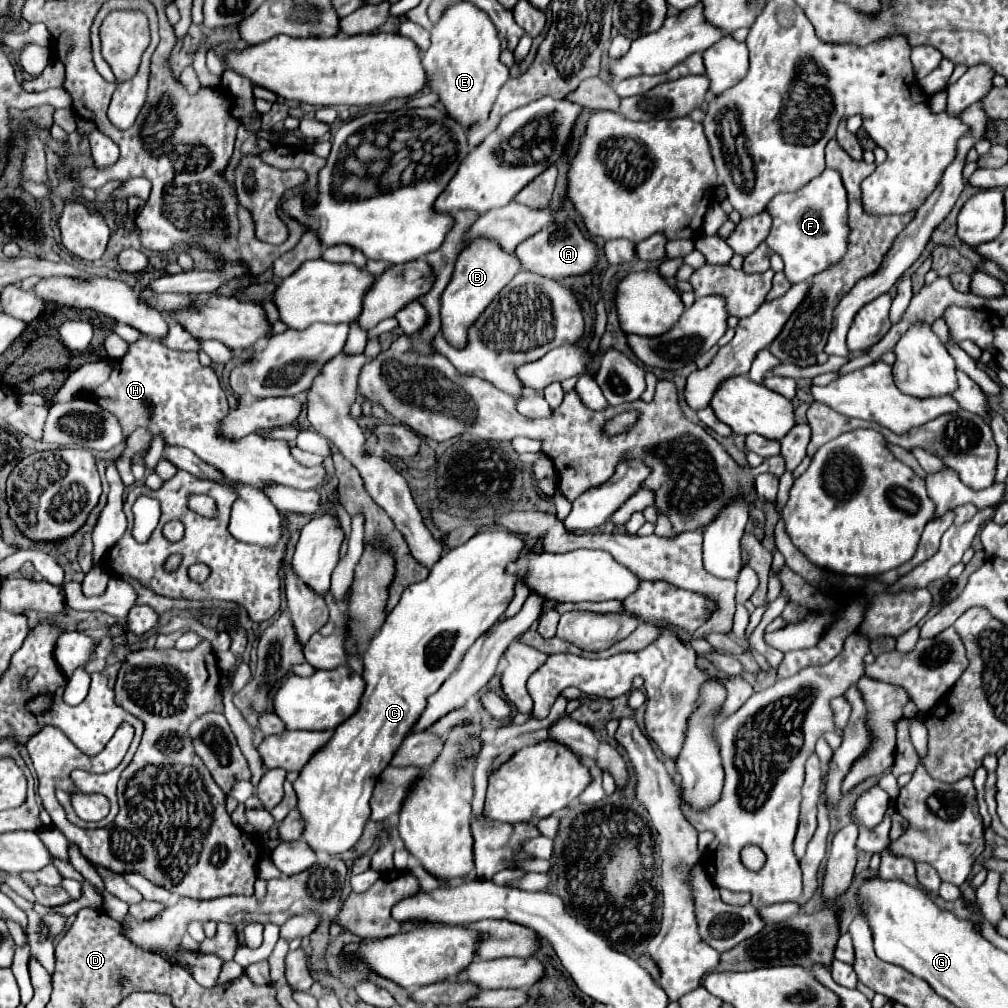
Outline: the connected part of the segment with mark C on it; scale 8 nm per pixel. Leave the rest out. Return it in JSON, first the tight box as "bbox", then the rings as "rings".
{"bbox":[293,530,527,854],"rings":[[[487,530],[471,536],[463,546],[443,554],[441,562],[433,566],[429,578],[405,588],[399,604],[391,610],[391,614],[385,618],[385,624],[371,638],[365,652],[363,672],[367,688],[361,698],[359,710],[353,714],[353,718],[345,720],[335,730],[333,742],[329,742],[329,746],[325,746],[321,754],[315,754],[305,770],[301,770],[297,782],[293,782],[299,798],[297,808],[301,808],[301,814],[307,822],[305,834],[301,838],[315,852],[341,854],[353,848],[361,838],[363,826],[371,814],[369,798],[375,780],[389,766],[401,742],[417,724],[427,706],[427,698],[449,678],[449,674],[453,674],[453,670],[457,670],[461,658],[465,656],[465,650],[469,650],[477,636],[489,630],[489,626],[493,626],[493,622],[503,616],[509,602],[513,600],[517,576],[507,574],[507,566],[521,554],[525,554],[525,542],[527,540],[523,536],[511,534],[507,530]]]}

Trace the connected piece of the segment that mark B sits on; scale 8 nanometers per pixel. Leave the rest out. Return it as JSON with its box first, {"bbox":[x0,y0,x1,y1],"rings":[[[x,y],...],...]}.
{"bbox":[441,236,519,346],"rings":[[[487,236],[473,238],[473,242],[461,252],[461,258],[457,258],[453,278],[441,296],[441,334],[445,334],[451,344],[465,346],[465,332],[477,320],[477,314],[489,306],[491,298],[495,298],[519,270],[519,260],[511,252],[505,252],[497,240]]]}

